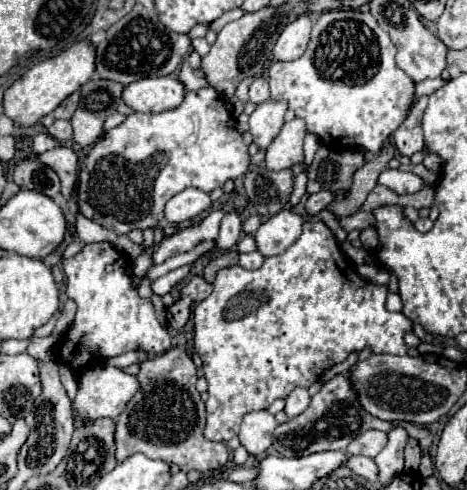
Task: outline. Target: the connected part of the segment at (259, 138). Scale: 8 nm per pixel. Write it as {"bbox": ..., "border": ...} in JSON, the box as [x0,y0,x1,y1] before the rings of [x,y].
{"bbox":[249,102,287,150],"border":[[[263,102],[255,108],[255,112],[249,116],[249,132],[253,134],[253,142],[259,146],[259,150],[267,150],[269,144],[275,140],[283,126],[287,104],[285,102]]]}

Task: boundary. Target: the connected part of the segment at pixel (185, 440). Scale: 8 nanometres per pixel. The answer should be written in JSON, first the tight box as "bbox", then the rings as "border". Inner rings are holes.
{"bbox":[115,346,227,472],"border":[[[175,346],[155,358],[139,362],[137,380],[137,394],[127,402],[127,408],[115,420],[115,446],[119,462],[135,452],[167,464],[177,464],[183,472],[217,470],[227,462],[227,446],[223,442],[209,442],[203,436],[205,402],[195,388],[197,370],[185,348]]]}

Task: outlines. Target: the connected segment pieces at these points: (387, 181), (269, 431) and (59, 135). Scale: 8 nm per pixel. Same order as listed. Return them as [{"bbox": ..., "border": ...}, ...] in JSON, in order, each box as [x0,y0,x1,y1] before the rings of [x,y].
[{"bbox":[379,170,423,194],"border":[[[385,170],[379,176],[379,184],[391,188],[397,194],[415,194],[423,188],[423,182],[419,176],[415,176],[413,172],[405,172],[405,170]]]},{"bbox":[239,410,277,456],"border":[[[267,410],[249,412],[243,418],[241,430],[239,430],[241,446],[245,446],[245,450],[253,456],[261,456],[271,446],[275,428],[277,428],[277,422]]]},{"bbox":[47,120,73,142],"border":[[[55,120],[47,130],[59,142],[73,140],[73,128],[71,128],[71,122],[69,120]]]}]

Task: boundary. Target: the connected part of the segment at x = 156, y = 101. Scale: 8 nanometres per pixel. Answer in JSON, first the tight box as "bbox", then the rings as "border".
{"bbox":[123,76,185,112],"border":[[[173,76],[143,78],[123,90],[123,102],[137,112],[165,112],[177,108],[185,92],[183,82]]]}

